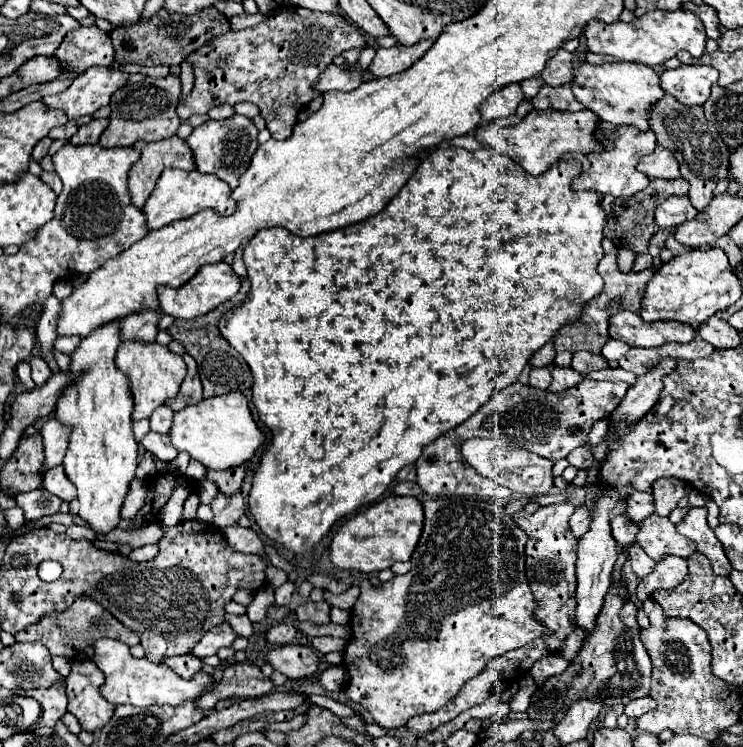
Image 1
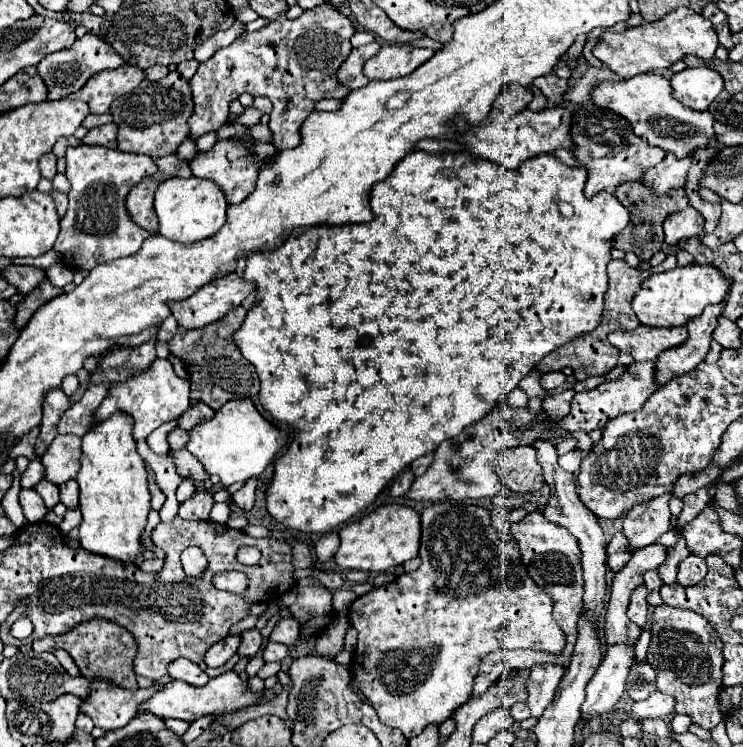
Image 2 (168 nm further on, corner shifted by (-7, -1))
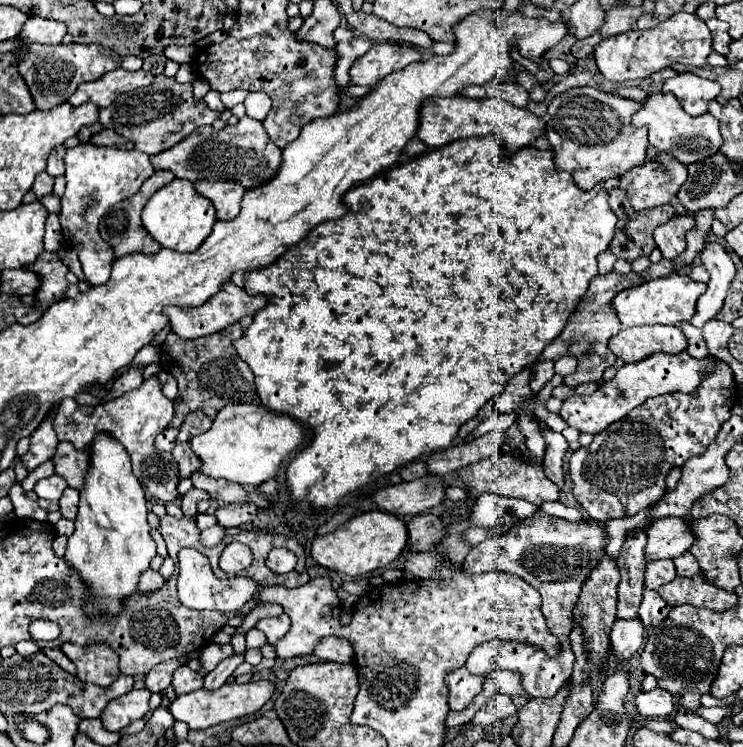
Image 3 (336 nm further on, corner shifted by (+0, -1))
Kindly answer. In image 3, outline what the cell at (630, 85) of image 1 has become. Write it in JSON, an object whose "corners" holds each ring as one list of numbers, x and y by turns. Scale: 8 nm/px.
{"corners":[[648,91,648,97,644,99,642,107,632,115,632,125,648,127,650,145,662,153,670,153,674,159,678,159,684,165,696,163,700,159,706,159,708,155,718,153,722,143,718,121,710,113,704,113,700,117,690,117,688,113,682,111,678,99,672,93]]}

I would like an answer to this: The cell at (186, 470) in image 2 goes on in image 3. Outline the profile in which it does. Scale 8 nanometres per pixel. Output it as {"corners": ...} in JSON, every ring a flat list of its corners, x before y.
{"corners":[[196,471,192,477,194,487,204,489,210,493,212,499,218,499,222,503,238,503,238,501,252,501,258,507,268,507,270,503,260,495,260,493,246,493,238,483,228,483,224,479,212,479,200,471]]}

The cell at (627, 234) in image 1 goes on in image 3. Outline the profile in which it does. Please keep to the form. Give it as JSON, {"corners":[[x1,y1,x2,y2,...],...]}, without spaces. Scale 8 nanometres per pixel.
{"corners":[[612,187,608,191,610,195,610,207,612,211,618,215,618,225,616,225,616,235,610,243,610,251,618,257,618,259,624,259,628,263,632,263,634,259,638,259,640,255,650,255,656,247,654,243,654,237,652,237,652,231,666,223,668,219,674,217,674,205,672,203,666,203,666,205,660,205,660,207,654,207,654,209,644,209,644,211,636,211,630,201,628,201,628,193,624,193,620,187]]}

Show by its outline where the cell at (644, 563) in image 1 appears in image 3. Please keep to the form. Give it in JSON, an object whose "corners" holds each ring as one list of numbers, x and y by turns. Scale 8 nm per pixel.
{"corners":[[644,589,642,595,642,605,640,605,640,619,646,627,652,627,656,623,660,623,660,619,664,619,664,615,668,615,670,605,654,591,654,589]]}

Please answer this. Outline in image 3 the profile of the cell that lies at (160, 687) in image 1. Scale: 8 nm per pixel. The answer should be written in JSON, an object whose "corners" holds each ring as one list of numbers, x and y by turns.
{"corners":[[250,681,244,685,238,683,224,683,224,687,216,689,216,691,208,691,208,689,198,689,186,695,178,695,170,705,168,711,172,713,174,721,184,721,188,723,190,729,206,729,230,719,238,719,250,713,256,713,274,693,274,683,270,681]]}

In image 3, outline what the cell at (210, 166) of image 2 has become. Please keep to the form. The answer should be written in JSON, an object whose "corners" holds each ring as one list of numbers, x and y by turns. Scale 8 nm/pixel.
{"corners":[[198,179,194,181,194,187,200,195,204,195,206,199,210,199,216,207,216,215,218,219,234,219,240,211,240,199,244,195,244,187,242,183,236,181,204,181]]}

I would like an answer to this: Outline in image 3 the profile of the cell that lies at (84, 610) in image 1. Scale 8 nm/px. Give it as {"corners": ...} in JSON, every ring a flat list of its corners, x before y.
{"corners":[[62,643,60,649,76,665,78,677,86,683,108,687,120,677,116,651,108,643,90,643,86,647]]}

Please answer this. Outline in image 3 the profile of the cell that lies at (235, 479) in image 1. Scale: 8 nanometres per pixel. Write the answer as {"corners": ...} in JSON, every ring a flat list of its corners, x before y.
{"corners":[[228,503,224,507,218,507,216,517,224,527,240,527,250,523,256,517,256,511,258,507,252,503]]}

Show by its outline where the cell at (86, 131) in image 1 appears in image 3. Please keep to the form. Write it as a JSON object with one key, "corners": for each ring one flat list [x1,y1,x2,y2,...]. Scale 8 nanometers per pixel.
{"corners":[[102,129,92,135,90,139,92,145,106,145,106,147,116,147,116,149,132,149,132,143,128,143,124,137,120,137,116,131]]}

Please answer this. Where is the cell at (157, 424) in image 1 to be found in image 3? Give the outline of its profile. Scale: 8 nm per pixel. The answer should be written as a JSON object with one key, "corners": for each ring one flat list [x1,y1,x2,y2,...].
{"corners":[[176,443,172,449,172,455,178,463,178,475,180,477,190,477,194,471,200,469,200,459,196,459,196,455,192,453,188,443]]}

